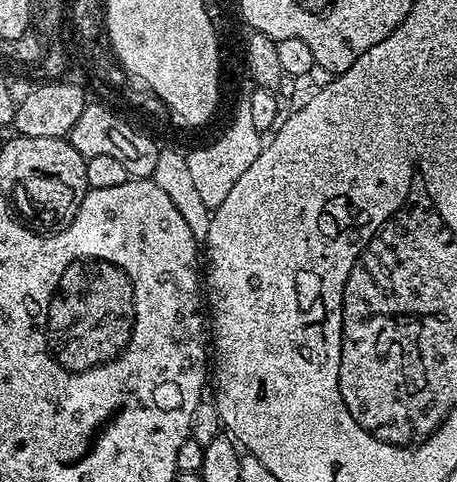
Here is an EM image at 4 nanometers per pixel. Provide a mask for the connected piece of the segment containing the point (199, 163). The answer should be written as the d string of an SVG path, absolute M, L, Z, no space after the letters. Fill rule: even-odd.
M241 104L239 110L232 112L232 116L236 120L236 125L228 129L224 140L213 140L212 148L205 152L200 152L196 147L190 148L186 156L188 170L191 171L197 194L200 194L200 198L211 211L218 209L223 199L227 199L231 187L239 183L239 175L243 175L243 171L247 171L247 167L251 167L255 159L259 159L263 148L263 134L251 120L251 104Z

